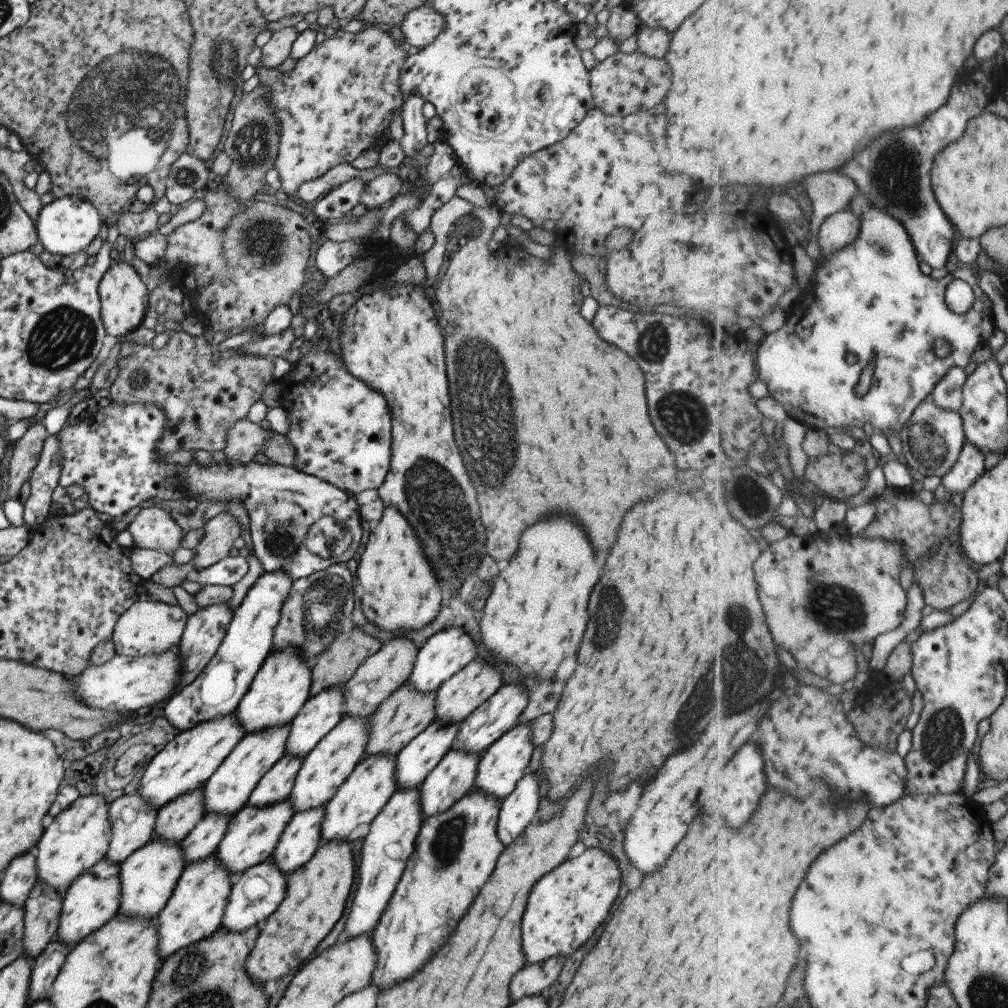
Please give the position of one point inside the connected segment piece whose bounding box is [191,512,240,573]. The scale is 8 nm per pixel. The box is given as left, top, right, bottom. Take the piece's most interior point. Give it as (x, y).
(218, 533)

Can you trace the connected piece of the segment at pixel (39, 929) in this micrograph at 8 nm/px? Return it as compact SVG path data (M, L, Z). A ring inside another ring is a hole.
M36 881L24 900L23 955L35 958L56 936L62 894L51 885Z

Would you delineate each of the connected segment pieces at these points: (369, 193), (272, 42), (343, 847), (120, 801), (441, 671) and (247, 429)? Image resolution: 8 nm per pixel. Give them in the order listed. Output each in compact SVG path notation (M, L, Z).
M383 173L369 182L365 182L359 203L366 206L367 211L385 206L399 192L401 184L403 184L402 174Z
M283 27L273 33L269 40L260 48L260 61L266 69L275 69L290 54L297 33L293 27Z
M347 840L321 841L311 858L287 875L283 900L259 925L257 940L245 962L245 970L253 980L275 980L293 972L295 966L299 968L341 918L355 874L347 843Z
M135 791L121 795L108 806L109 844L105 858L119 864L153 838L156 810Z
M448 626L435 631L424 643L422 643L414 656L413 668L407 683L417 692L431 692L445 682L455 672L460 671L468 662L476 657L475 643L463 630L456 626Z
M246 418L241 419L226 430L223 452L229 462L247 464L253 460L257 452L260 452L262 444L268 438L269 434L257 423Z

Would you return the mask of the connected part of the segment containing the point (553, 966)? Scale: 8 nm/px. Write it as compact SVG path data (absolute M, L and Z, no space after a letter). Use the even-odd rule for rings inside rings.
M547 958L545 962L539 964L527 964L513 976L509 984L509 994L515 1000L519 1000L521 996L539 994L541 990L553 984L559 972L561 972L561 964L557 958Z

